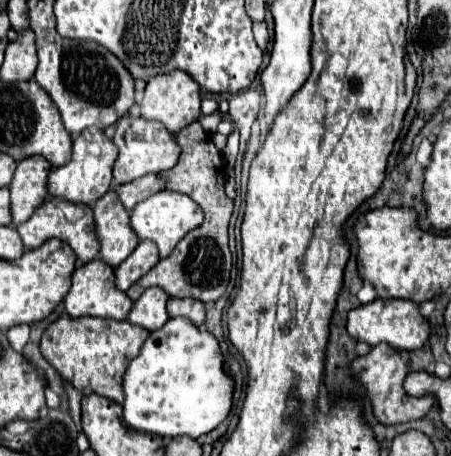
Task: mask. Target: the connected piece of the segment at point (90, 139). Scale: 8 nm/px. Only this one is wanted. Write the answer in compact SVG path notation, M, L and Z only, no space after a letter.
M88 127L74 139L72 159L62 167L54 167L48 177L48 193L54 197L64 197L72 203L94 205L112 183L112 165L116 161L116 145L98 127Z

